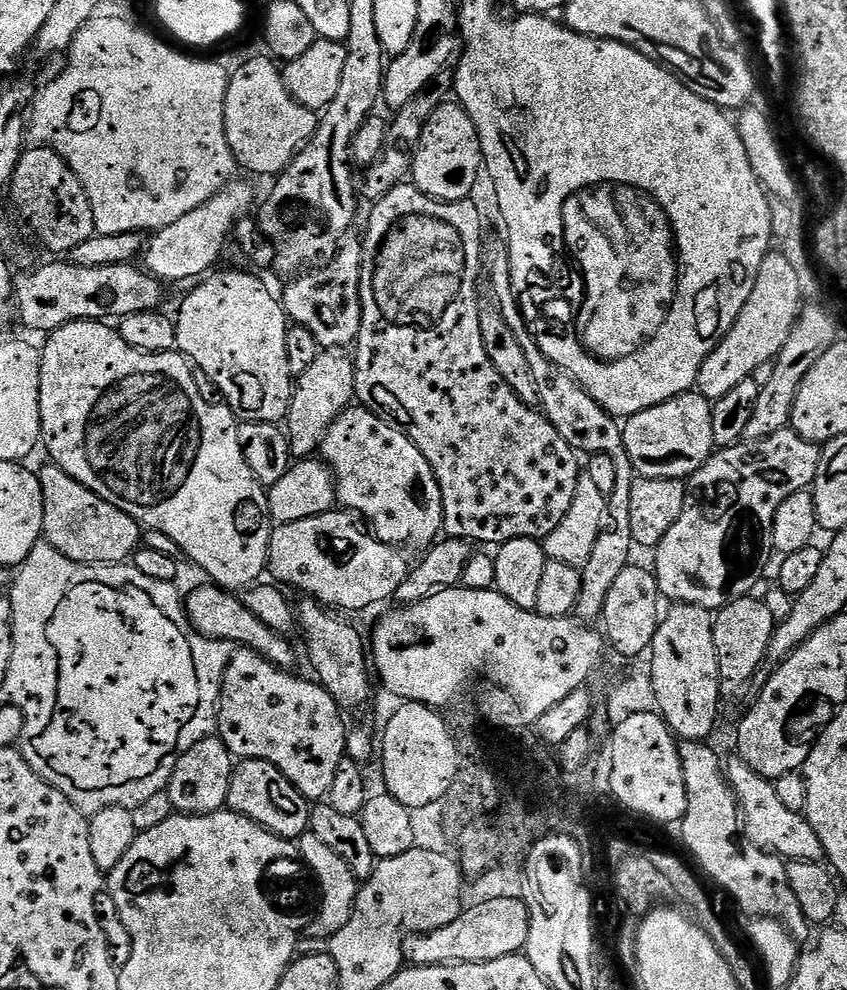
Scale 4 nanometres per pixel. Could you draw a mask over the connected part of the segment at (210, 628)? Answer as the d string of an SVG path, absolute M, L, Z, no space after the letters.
M204 582L201 588L196 588L192 593L187 593L186 607L188 621L196 627L197 632L210 637L211 640L227 640L233 646L253 648L260 656L266 657L271 664L288 670L296 660L296 652L287 635L280 635L270 626L266 626L261 618L246 607L239 595L233 594L227 588L220 588L211 582Z

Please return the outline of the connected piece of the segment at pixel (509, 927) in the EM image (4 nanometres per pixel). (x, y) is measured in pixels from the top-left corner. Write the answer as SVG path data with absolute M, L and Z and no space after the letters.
M512 894L498 895L492 901L465 907L450 922L438 930L412 936L404 943L404 958L412 966L438 966L439 964L477 964L490 962L503 956L523 953L528 947L531 918L523 899L515 900Z

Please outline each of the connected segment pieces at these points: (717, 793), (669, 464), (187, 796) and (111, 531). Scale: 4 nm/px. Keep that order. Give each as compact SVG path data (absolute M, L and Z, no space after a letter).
M686 740L680 744L680 761L684 764L684 781L688 799L686 814L682 821L685 846L692 851L693 858L700 863L699 871L705 877L708 875L718 887L725 888L740 903L741 910L749 912L749 917L778 920L796 941L804 942L808 939L811 941L814 928L810 921L804 917L802 906L798 906L798 898L794 898L794 890L790 890L788 864L775 852L758 847L748 837L740 815L740 803L736 801L734 790L728 785L725 765L722 760L720 764L719 754L714 749L707 748L708 746L707 743L699 740Z
M698 390L682 394L678 398L670 398L670 402L662 402L658 406L650 406L650 410L642 410L642 414L634 414L623 421L623 433L626 453L637 477L666 478L667 480L687 481L712 456L714 442L714 418L712 417L713 401L707 400Z
M219 735L207 736L202 738L202 742L194 742L186 754L177 758L174 774L170 774L166 791L173 809L186 815L208 815L223 809L228 803L233 767L232 751L225 746Z
M51 462L45 465L38 472L45 507L43 539L54 546L58 554L79 564L123 564L131 561L142 544L142 525L130 518L130 514L118 510L118 506L98 498L94 490L70 478L70 474L58 465Z

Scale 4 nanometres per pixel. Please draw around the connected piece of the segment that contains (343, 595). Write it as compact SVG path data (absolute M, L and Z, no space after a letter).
M333 510L314 518L302 518L302 522L276 524L268 547L267 571L270 576L272 572L273 581L289 584L329 609L360 612L383 600L391 601L398 586L406 582L410 560L408 564L400 552L403 551L399 547L383 544L355 512Z

